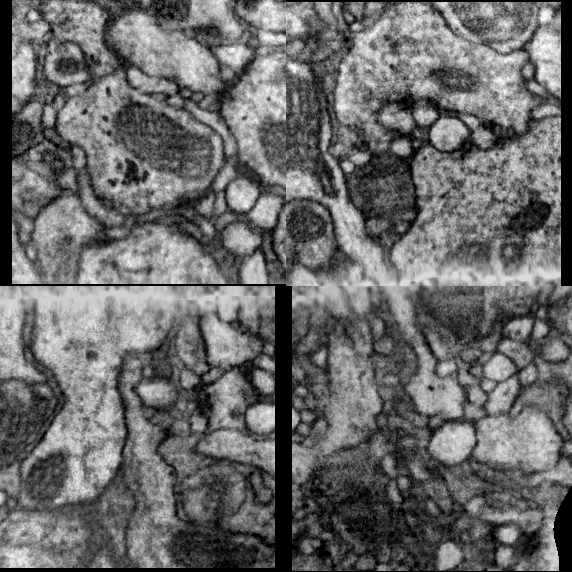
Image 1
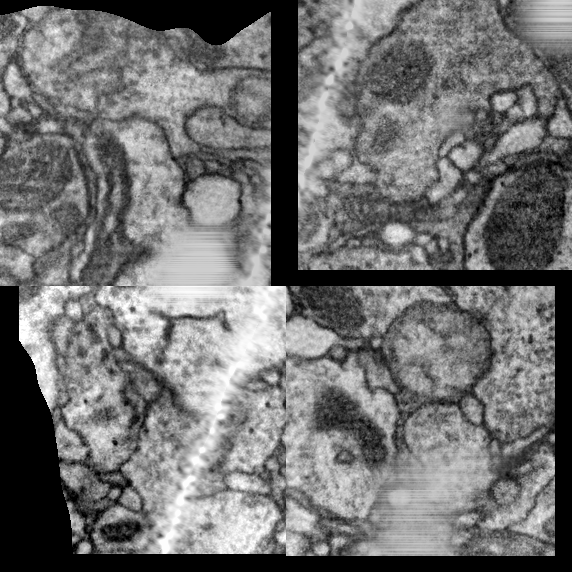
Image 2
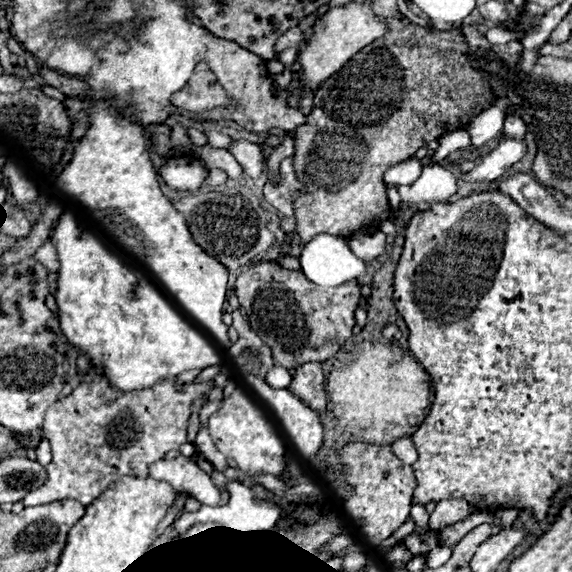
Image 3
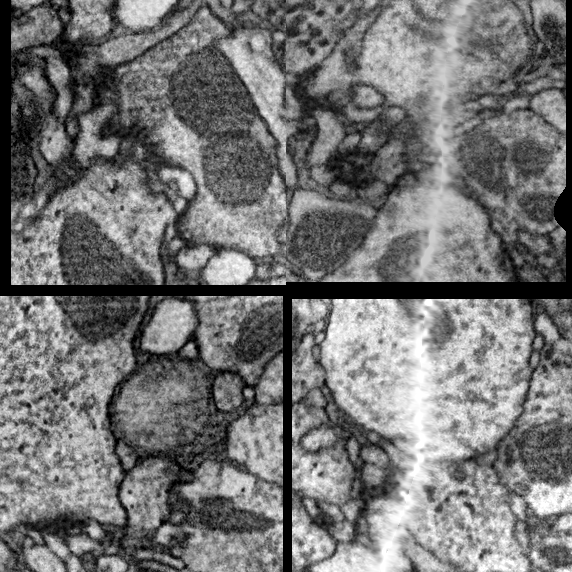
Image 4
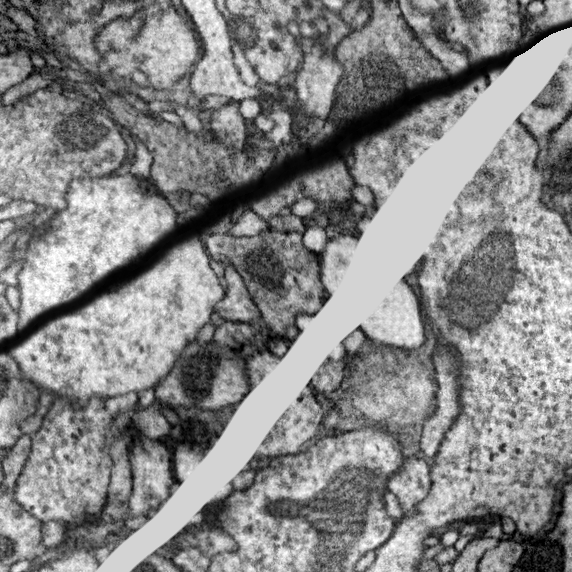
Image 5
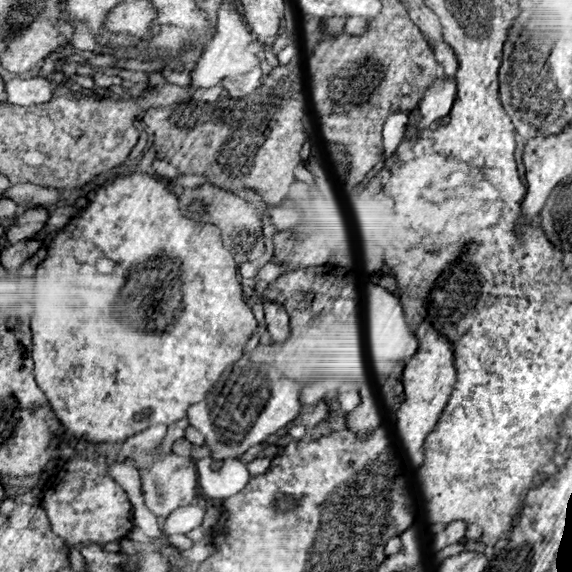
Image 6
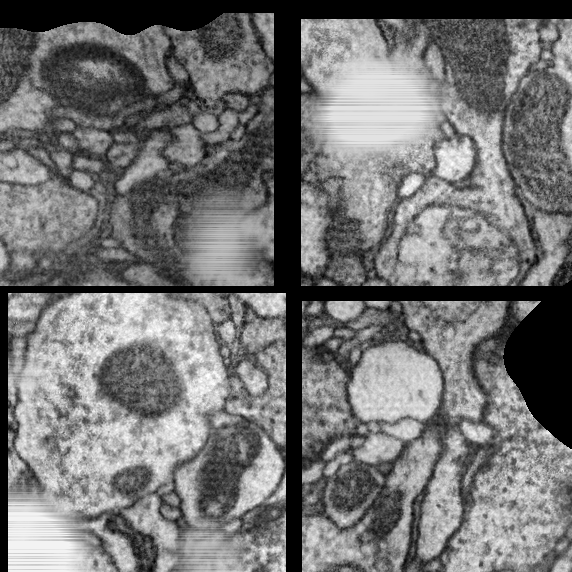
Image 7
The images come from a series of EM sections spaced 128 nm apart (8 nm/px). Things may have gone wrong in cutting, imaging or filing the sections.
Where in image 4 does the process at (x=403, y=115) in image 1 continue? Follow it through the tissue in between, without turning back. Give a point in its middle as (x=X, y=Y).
(x=127, y=457)

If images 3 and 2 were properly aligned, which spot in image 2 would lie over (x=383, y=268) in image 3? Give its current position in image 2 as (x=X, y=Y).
(x=452, y=234)

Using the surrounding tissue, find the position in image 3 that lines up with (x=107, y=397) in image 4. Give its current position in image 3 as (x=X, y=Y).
(x=433, y=388)

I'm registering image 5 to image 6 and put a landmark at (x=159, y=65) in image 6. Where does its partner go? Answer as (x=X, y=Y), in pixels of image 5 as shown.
(x=143, y=81)

